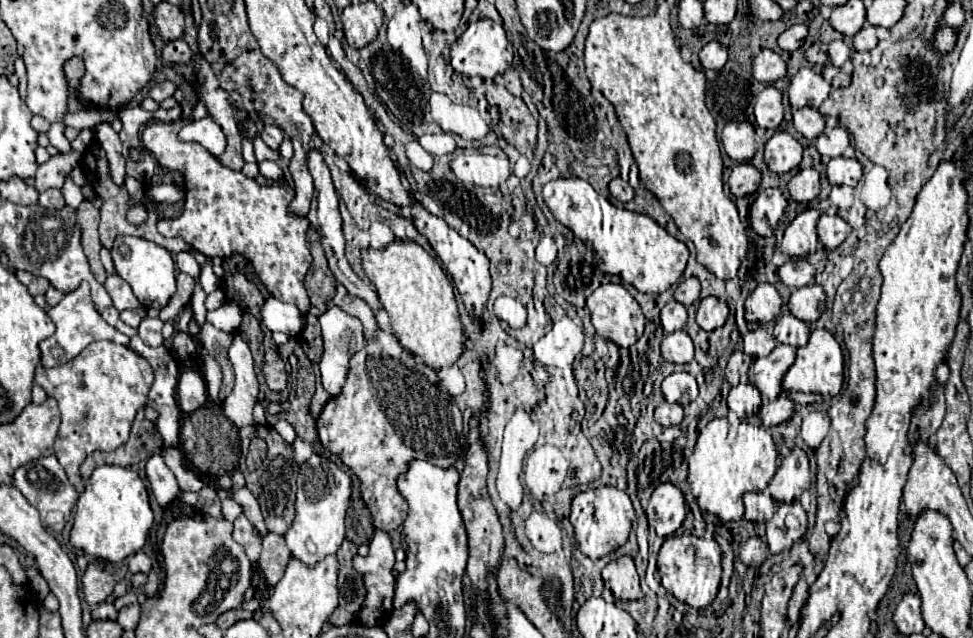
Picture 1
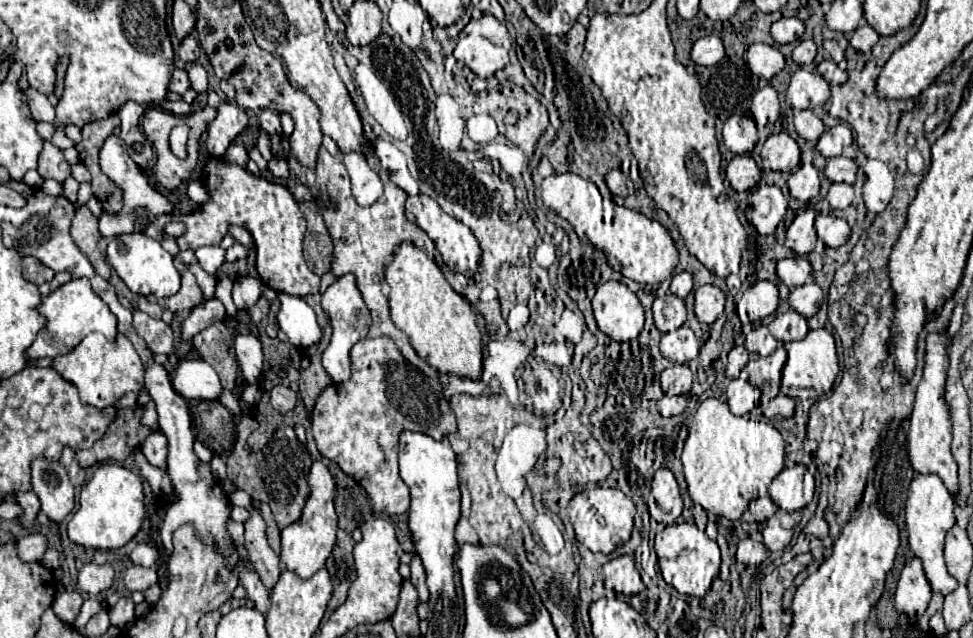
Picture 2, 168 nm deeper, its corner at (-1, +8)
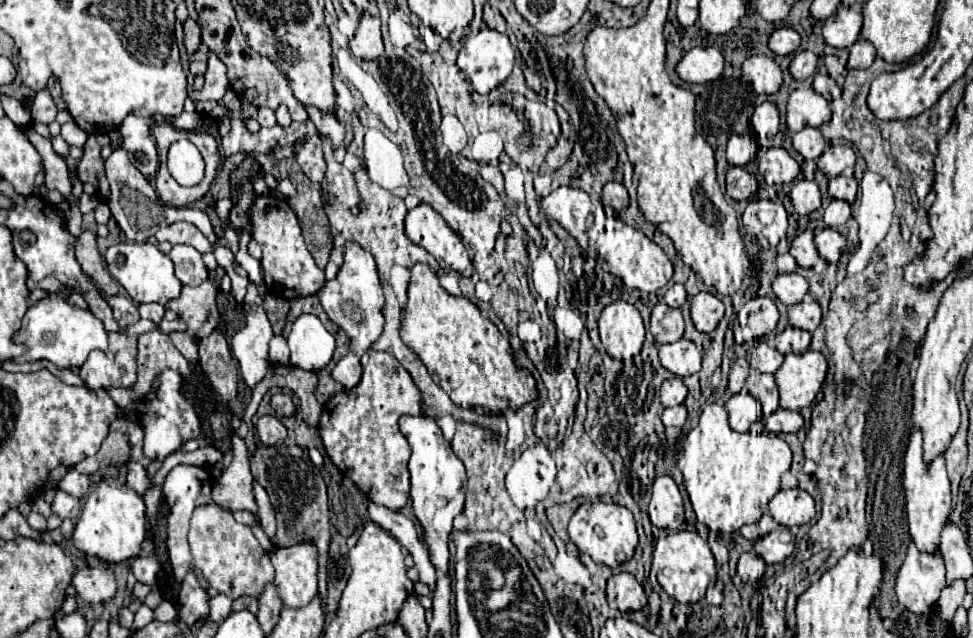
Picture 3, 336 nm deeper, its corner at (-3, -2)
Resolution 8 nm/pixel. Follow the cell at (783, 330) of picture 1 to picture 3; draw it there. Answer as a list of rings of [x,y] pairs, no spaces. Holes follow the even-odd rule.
[[[786,326],[786,330],[776,336],[776,350],[780,354],[788,354],[788,352],[802,354],[808,348],[810,348],[810,332],[806,332],[806,330]]]

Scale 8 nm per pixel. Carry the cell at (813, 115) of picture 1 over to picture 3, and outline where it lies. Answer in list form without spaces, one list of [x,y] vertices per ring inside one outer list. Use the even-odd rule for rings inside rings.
[[[806,126],[802,128],[800,132],[794,134],[794,148],[806,158],[806,160],[814,160],[822,154],[824,146],[826,146],[826,140],[822,136],[822,132],[818,128],[812,128],[812,126]]]

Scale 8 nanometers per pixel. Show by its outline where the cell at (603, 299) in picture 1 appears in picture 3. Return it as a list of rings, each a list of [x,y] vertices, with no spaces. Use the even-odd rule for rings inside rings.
[[[616,300],[608,304],[598,320],[600,338],[606,352],[618,360],[632,360],[644,342],[644,322],[636,306]]]

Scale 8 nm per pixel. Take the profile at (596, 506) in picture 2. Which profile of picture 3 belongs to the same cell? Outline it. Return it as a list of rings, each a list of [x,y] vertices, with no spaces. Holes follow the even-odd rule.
[[[590,502],[590,504],[582,504],[570,524],[568,524],[568,534],[570,540],[578,546],[580,552],[590,554],[590,558],[594,562],[606,564],[610,568],[630,560],[634,556],[634,548],[638,544],[638,534],[636,534],[636,526],[634,526],[634,514],[624,508],[618,506],[614,502]]]

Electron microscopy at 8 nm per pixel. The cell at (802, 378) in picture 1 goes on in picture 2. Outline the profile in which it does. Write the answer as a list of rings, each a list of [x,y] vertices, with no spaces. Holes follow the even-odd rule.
[[[810,330],[808,336],[800,342],[788,342],[784,344],[788,358],[786,364],[782,368],[782,394],[790,396],[790,398],[820,398],[826,396],[832,390],[832,384],[836,380],[838,374],[838,356],[836,356],[836,344],[834,344],[834,336],[826,330]],[[816,390],[816,392],[810,392]]]

